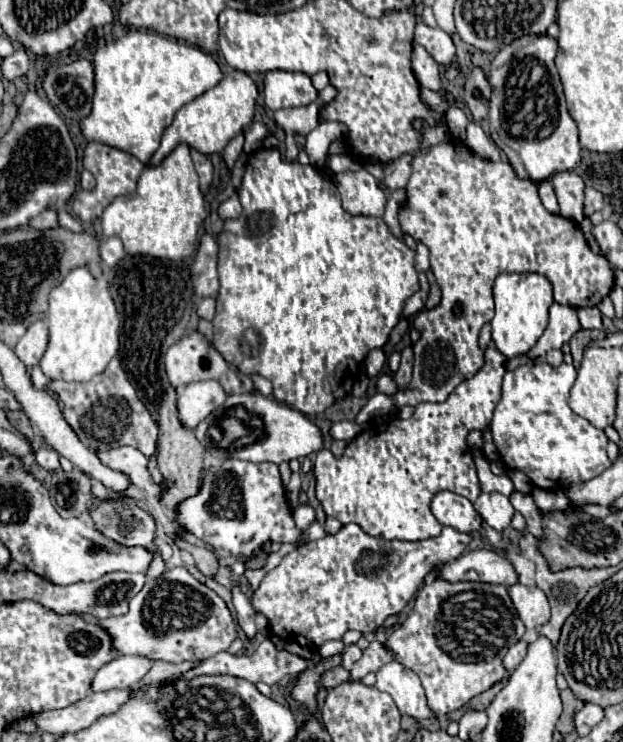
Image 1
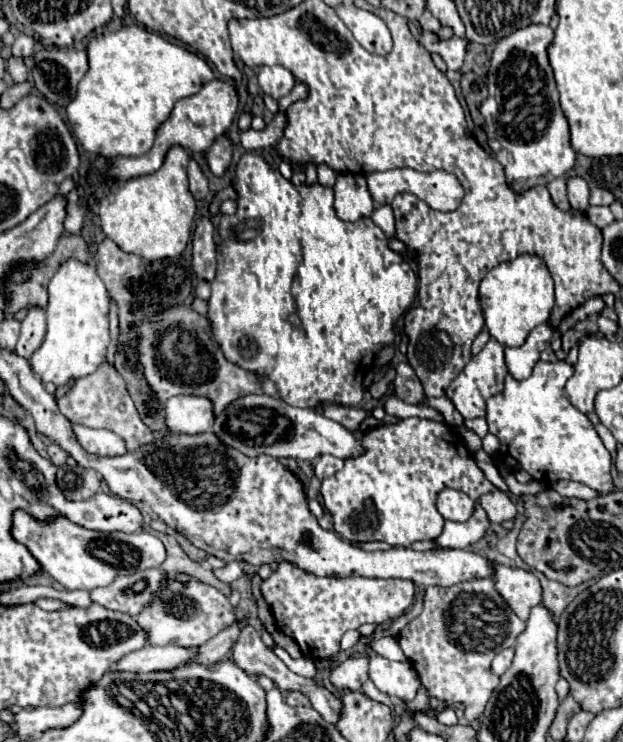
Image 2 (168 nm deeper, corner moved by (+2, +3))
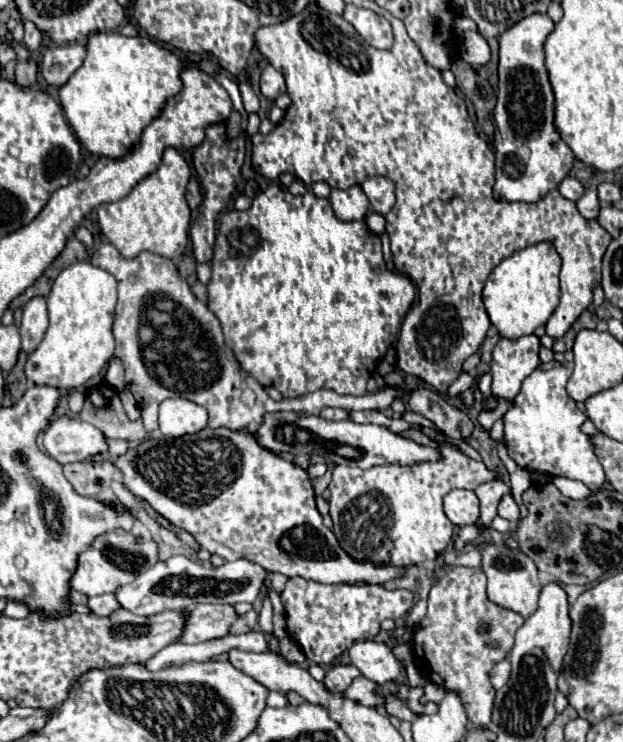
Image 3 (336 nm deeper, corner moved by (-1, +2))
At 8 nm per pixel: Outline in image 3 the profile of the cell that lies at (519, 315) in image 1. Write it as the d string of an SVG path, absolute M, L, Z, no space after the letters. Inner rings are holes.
M543 241L513 253L491 271L483 289L483 303L501 337L519 339L547 323L559 303L559 269L559 253L549 241Z

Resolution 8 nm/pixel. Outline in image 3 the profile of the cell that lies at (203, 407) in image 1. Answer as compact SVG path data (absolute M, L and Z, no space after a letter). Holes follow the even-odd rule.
M167 399L159 407L159 431L163 437L191 435L207 427L207 411L187 399Z

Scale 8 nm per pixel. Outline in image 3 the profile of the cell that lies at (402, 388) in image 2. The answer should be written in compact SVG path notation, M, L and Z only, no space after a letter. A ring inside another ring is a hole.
M415 389L409 395L409 407L411 411L429 419L435 429L449 439L467 439L473 433L473 421L467 417L467 413L431 389Z

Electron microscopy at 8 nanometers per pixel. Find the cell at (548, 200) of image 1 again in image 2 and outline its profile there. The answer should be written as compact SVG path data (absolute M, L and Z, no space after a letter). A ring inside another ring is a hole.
M556 178L552 182L548 182L548 192L552 196L552 202L560 208L560 210L570 210L570 204L568 204L568 198L566 198L566 182L564 178Z

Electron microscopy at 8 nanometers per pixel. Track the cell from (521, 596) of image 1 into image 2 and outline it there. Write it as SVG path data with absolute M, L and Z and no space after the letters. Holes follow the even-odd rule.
M494 564L494 580L500 596L522 620L528 620L530 610L542 602L540 582L528 570Z

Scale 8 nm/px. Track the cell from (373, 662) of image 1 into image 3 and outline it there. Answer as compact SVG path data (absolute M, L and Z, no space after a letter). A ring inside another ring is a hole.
M335 665L327 671L323 685L327 685L327 689L331 691L345 691L355 677L359 677L361 671L355 665Z

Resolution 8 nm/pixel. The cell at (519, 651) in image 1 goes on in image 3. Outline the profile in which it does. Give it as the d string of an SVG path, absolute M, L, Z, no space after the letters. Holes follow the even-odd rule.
M509 659L499 661L493 669L491 669L491 685L495 689L501 689L507 681L509 681L509 673L511 673L511 663Z

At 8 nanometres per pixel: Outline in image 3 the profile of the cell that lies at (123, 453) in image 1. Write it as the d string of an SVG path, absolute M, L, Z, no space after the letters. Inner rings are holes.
M63 415L57 417L43 433L43 447L47 449L49 457L65 465L105 453L107 441L105 435L91 423Z

